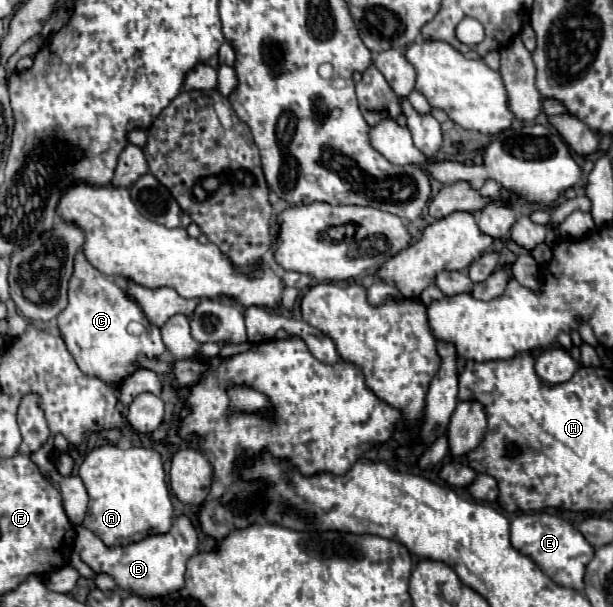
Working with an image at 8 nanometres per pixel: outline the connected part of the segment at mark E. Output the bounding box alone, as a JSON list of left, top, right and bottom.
[510,511,596,591]

